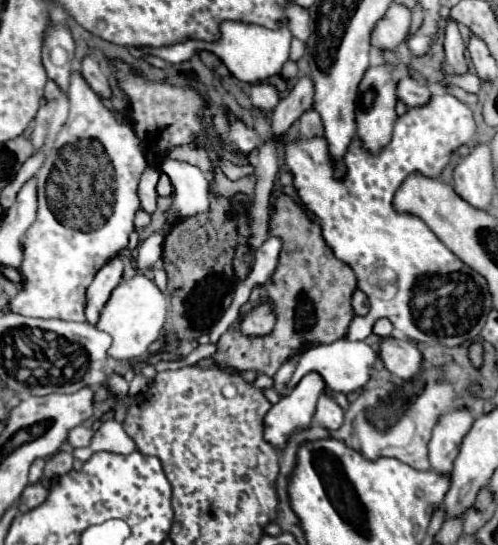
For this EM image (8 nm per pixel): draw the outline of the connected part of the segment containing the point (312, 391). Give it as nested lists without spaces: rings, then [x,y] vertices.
[[[312,371],[300,379],[300,383],[290,389],[288,395],[280,397],[276,405],[264,417],[264,439],[276,449],[282,449],[288,435],[296,429],[310,427],[316,401],[324,393],[324,379]]]

